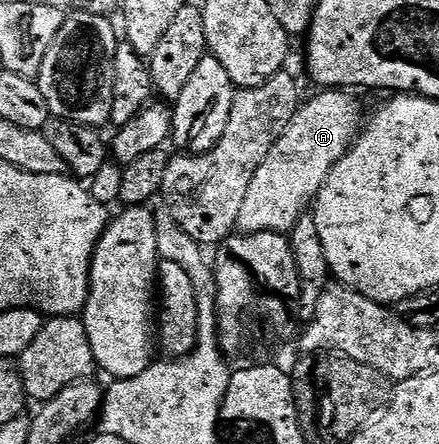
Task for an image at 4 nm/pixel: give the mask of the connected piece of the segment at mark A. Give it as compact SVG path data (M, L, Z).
M319 90L312 100L304 99L300 103L299 108L293 114L293 118L289 122L289 126L285 126L285 134L281 134L281 138L277 138L277 142L273 142L273 150L269 150L269 155L265 158L265 162L261 162L261 166L257 166L257 174L253 174L253 182L249 182L249 190L245 193L245 202L241 206L241 214L239 215L240 233L244 232L282 232L290 234L293 226L305 215L305 213L314 205L315 199L319 196L321 186L325 186L325 178L329 178L329 174L333 170L333 166L337 166L337 162L341 162L341 158L346 156L347 151L351 149L351 145L359 139L361 129L365 124L365 115L363 116L363 108L354 100L352 93L347 90Z

